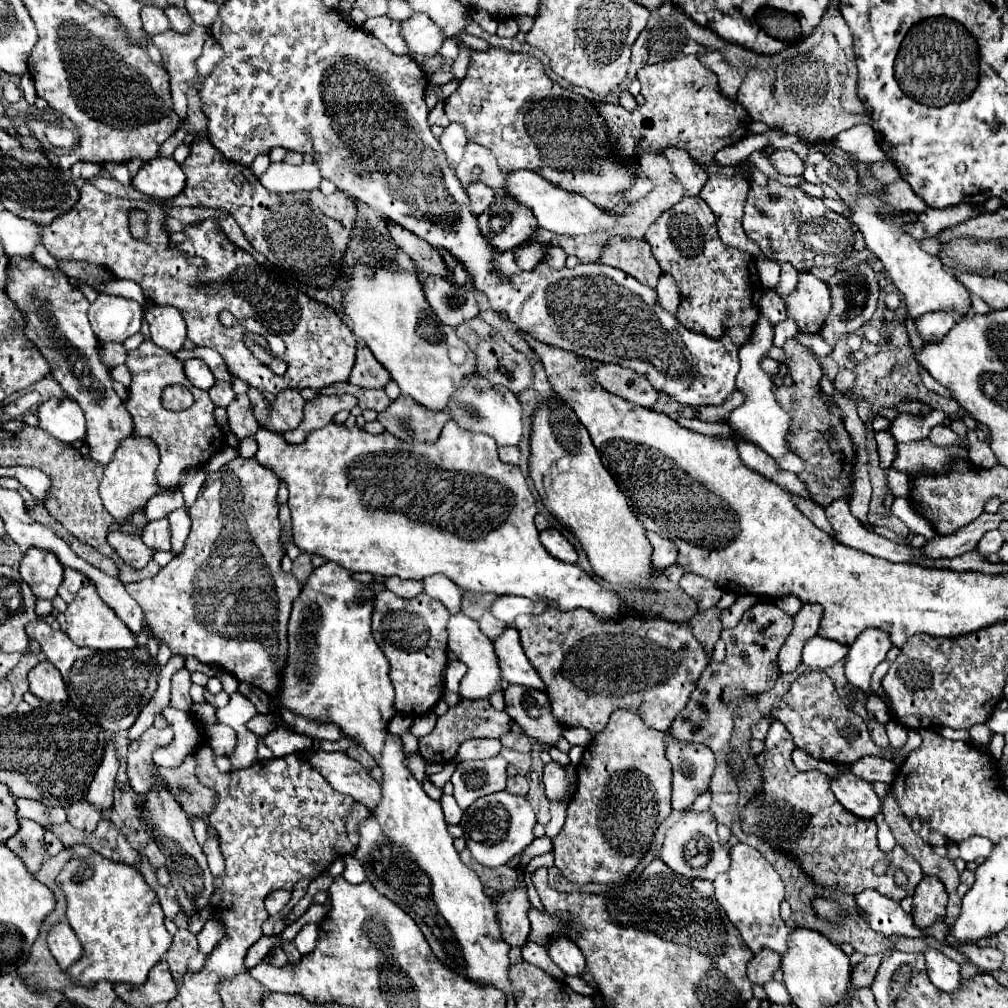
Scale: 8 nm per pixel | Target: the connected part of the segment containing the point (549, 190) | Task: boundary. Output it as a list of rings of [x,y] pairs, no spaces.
[[[510,171],[506,175],[504,187],[502,187],[502,195],[516,199],[516,203],[528,207],[536,221],[538,227],[548,229],[556,235],[588,235],[594,231],[608,231],[616,225],[614,215],[600,211],[594,203],[590,203],[586,197],[566,191],[562,187],[552,185],[550,181],[546,181],[542,175],[534,173],[534,171]]]

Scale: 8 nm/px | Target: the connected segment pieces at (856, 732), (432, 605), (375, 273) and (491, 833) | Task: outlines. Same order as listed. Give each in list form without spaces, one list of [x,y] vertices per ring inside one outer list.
[[[824,671],[802,673],[792,683],[790,691],[782,697],[782,701],[770,711],[770,717],[784,723],[784,727],[790,731],[794,745],[798,749],[804,749],[814,759],[838,763],[838,765],[852,765],[854,761],[866,757],[866,743],[868,743],[868,755],[882,755],[894,763],[902,763],[908,757],[908,753],[912,753],[922,743],[920,733],[910,731],[906,745],[898,753],[896,751],[890,753],[888,749],[880,749],[872,741],[866,723],[852,709],[848,709],[848,705],[836,693],[832,679]]]
[[[380,591],[374,599],[372,633],[384,655],[388,655],[392,667],[390,679],[396,689],[396,709],[410,717],[418,717],[430,711],[444,695],[442,671],[448,665],[448,617],[448,609],[426,593],[420,593],[412,599],[404,599],[394,595],[392,591]]]
[[[352,265],[348,273],[348,289],[342,295],[342,311],[350,329],[362,339],[374,357],[388,369],[398,383],[402,395],[416,399],[432,411],[444,411],[462,377],[476,373],[476,355],[456,339],[452,327],[438,321],[426,301],[422,281],[410,269],[382,269],[370,265]]]
[[[508,791],[492,793],[474,801],[462,815],[460,827],[464,829],[464,839],[474,859],[486,867],[506,865],[514,855],[520,855],[532,841],[532,829],[536,825],[536,815],[526,797],[512,795]]]

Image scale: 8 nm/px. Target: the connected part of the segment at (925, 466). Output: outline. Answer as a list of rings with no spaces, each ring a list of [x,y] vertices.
[[[922,439],[898,443],[898,455],[892,467],[906,475],[916,475],[920,471],[940,475],[946,473],[956,459],[968,459],[968,453],[958,447],[936,447],[930,439]]]

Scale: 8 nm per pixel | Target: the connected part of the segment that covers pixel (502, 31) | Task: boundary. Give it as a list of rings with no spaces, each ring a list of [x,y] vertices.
[[[504,19],[498,25],[498,35],[500,37],[514,37],[518,33],[518,25],[514,19]]]

